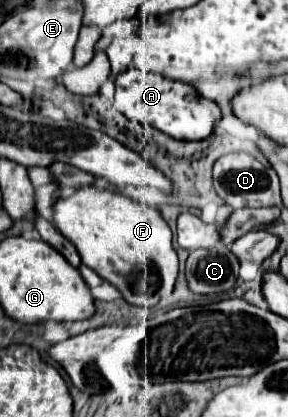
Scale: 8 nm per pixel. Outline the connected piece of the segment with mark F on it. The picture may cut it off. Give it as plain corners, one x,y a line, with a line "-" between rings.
90,186
76,190
70,198
58,200
54,204
54,220
58,232
76,246
82,264
92,268
112,286
116,286
126,302
142,308
152,308
174,290
178,280
178,256
172,246
172,232
156,208
140,204
122,194
96,190
94,186

